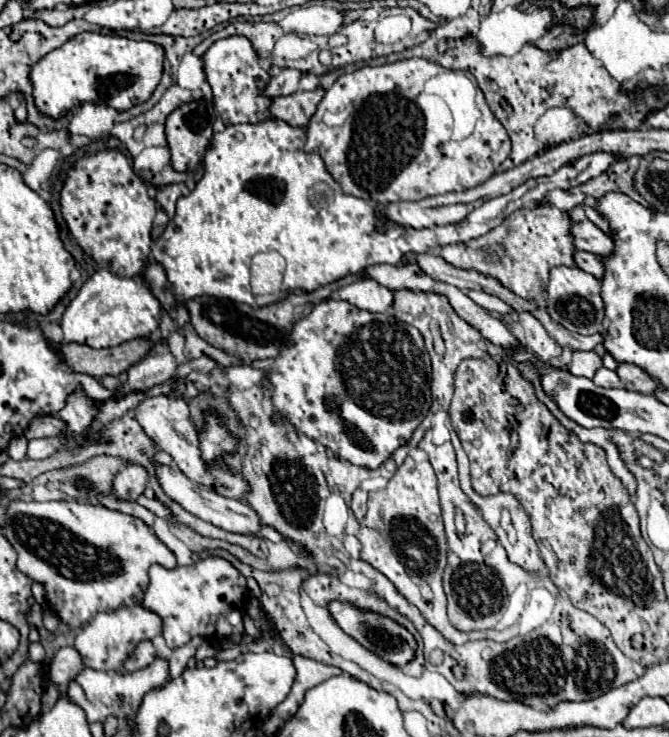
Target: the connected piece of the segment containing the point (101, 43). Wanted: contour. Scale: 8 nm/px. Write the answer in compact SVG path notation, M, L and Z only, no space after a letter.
M83 32L61 48L43 56L31 70L35 104L43 114L59 118L83 102L107 104L119 112L145 102L163 76L165 50L147 40L129 40L117 34Z

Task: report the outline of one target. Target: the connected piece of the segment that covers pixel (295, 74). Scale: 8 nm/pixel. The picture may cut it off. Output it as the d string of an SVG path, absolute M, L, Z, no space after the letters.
M283 68L279 74L275 72L271 82L265 88L265 94L271 98L277 96L291 96L293 92L299 90L299 82L305 74L301 70L291 70L291 68Z

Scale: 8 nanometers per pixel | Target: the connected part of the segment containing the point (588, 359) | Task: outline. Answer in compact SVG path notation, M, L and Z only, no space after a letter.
M573 350L571 362L569 362L569 372L575 376L585 376L593 378L595 370L601 368L601 358L595 352L585 352L585 350Z

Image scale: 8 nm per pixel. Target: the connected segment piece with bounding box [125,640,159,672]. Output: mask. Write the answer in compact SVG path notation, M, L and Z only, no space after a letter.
M147 640L147 642L141 642L135 652L131 654L131 658L125 662L125 670L127 672L137 672L137 670L143 670L147 668L155 658L159 656L157 648Z

